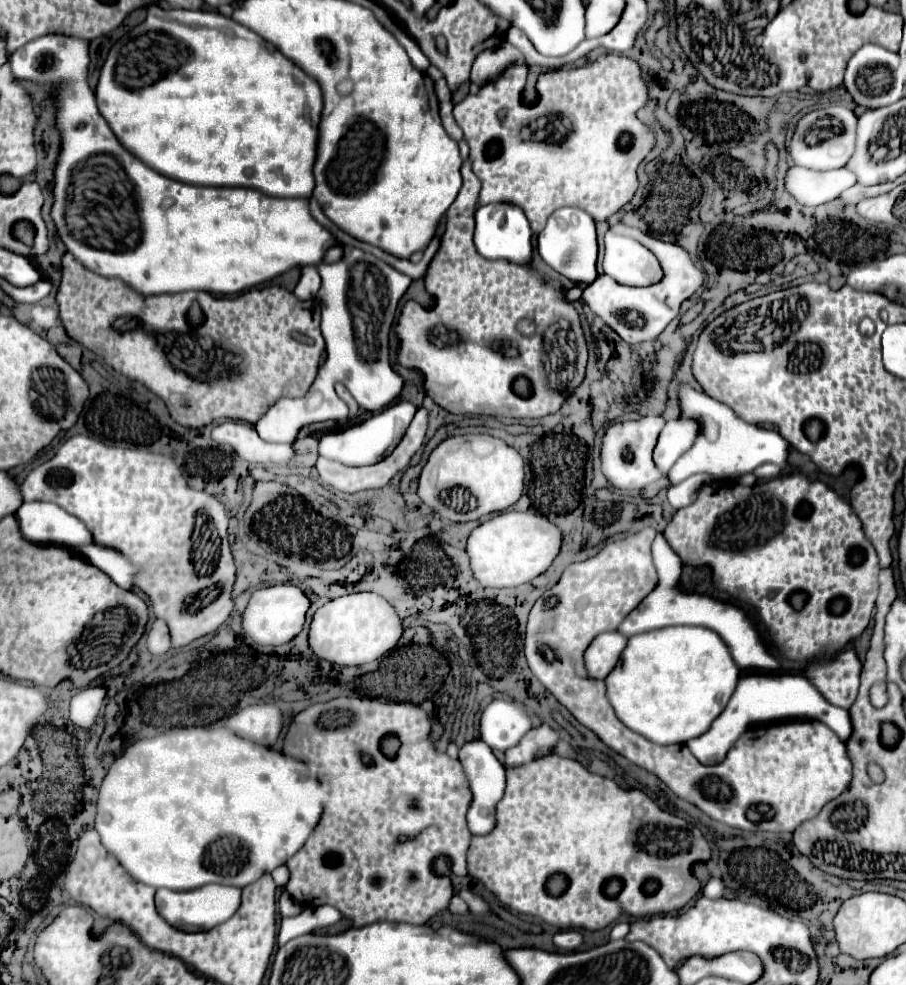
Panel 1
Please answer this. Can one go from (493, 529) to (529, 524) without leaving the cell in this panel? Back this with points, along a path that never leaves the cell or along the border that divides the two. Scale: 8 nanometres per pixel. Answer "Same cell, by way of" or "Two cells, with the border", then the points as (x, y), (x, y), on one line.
Same cell, by way of (511, 527)

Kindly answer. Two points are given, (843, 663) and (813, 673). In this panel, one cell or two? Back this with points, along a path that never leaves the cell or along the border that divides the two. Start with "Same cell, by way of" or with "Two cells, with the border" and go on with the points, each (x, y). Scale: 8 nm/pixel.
Same cell, by way of (828, 668)

